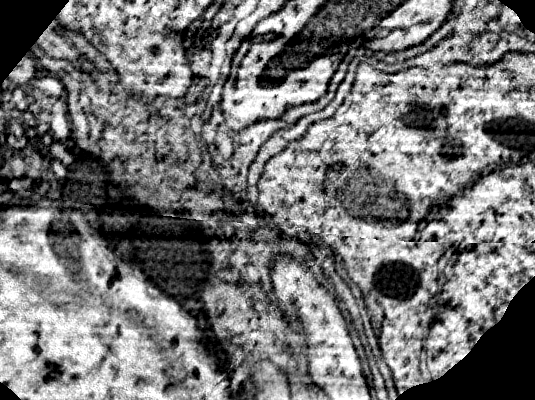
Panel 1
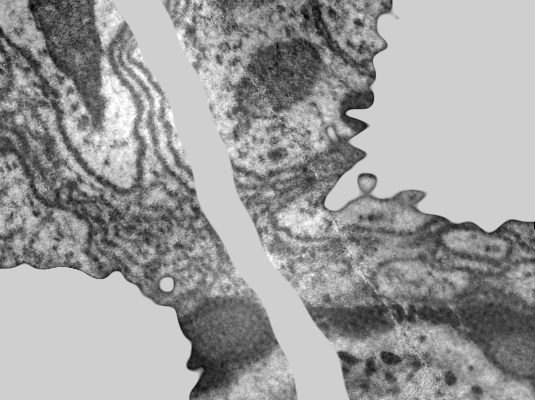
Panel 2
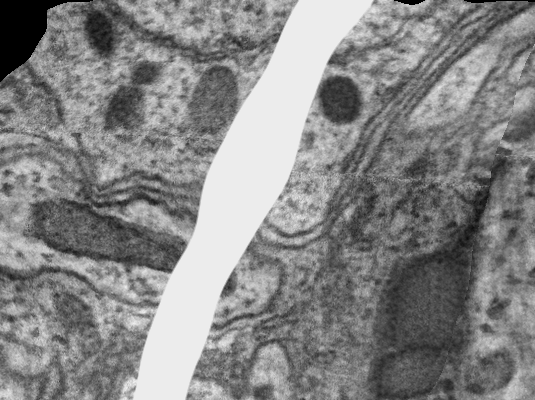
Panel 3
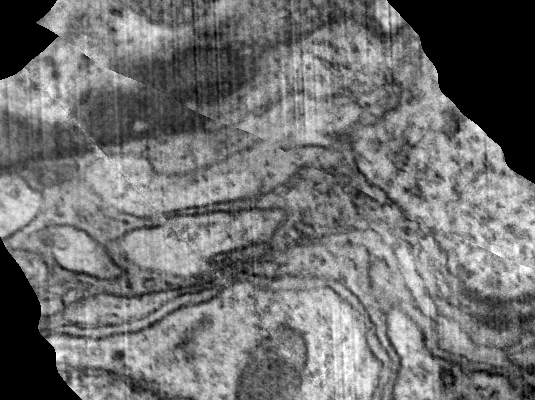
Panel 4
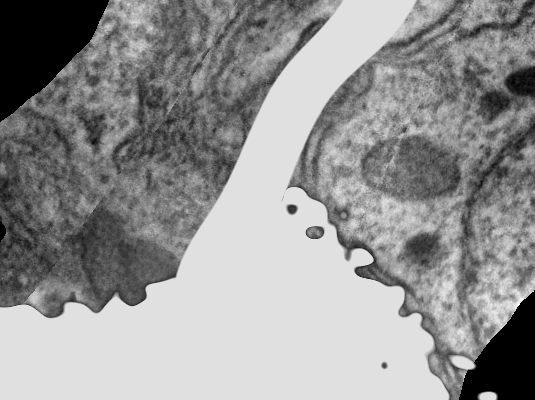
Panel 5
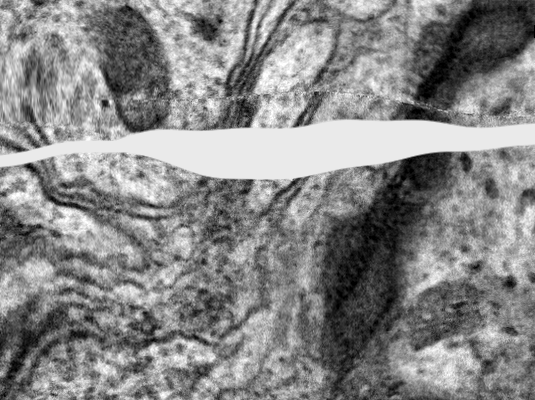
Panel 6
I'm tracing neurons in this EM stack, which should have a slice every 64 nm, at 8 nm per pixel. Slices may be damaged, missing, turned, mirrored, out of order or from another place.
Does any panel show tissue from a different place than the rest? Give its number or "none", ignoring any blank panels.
none

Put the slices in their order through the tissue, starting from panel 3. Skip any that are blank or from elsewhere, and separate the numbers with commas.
3, 1, 2, 5, 6, 4

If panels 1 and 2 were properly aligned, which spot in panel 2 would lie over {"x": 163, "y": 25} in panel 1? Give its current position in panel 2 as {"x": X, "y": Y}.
{"x": 21, "y": 219}

